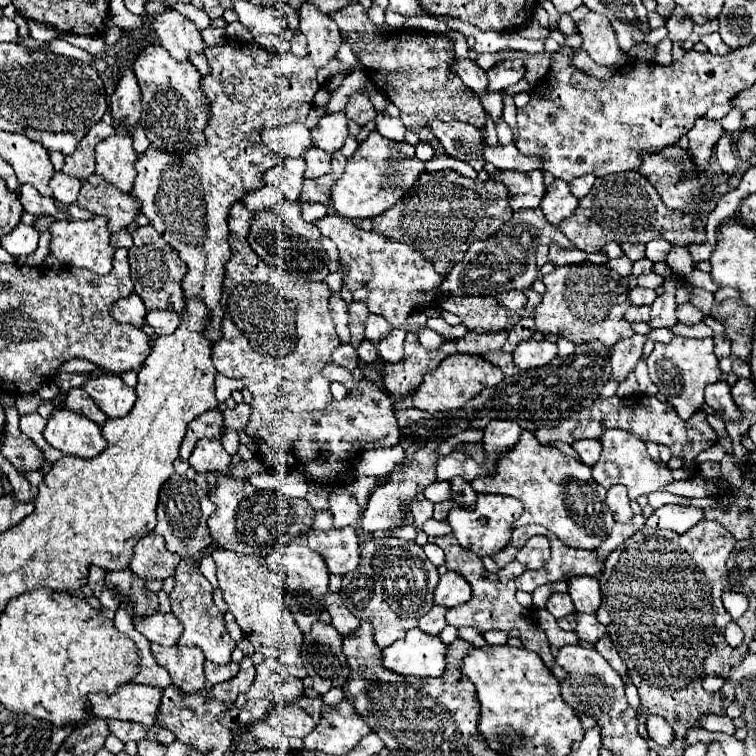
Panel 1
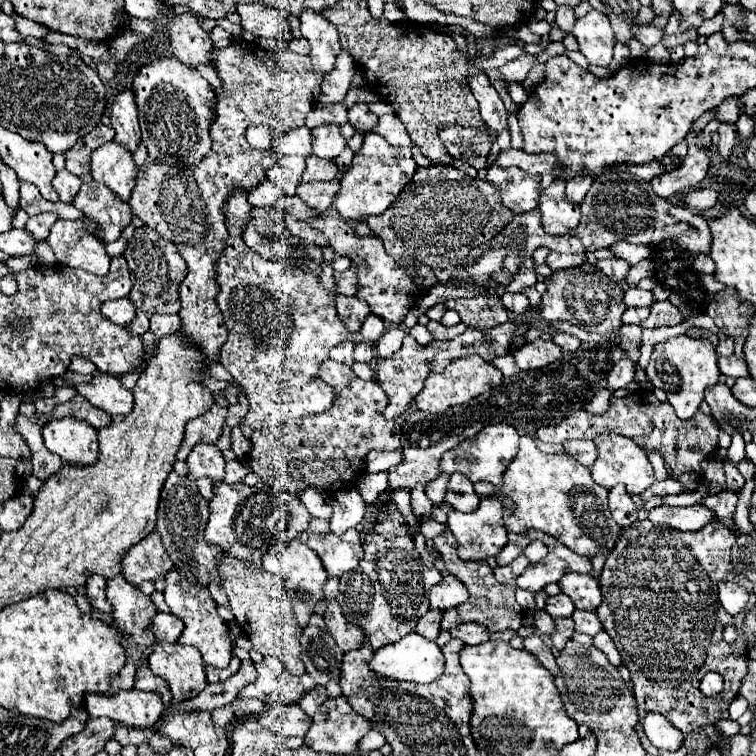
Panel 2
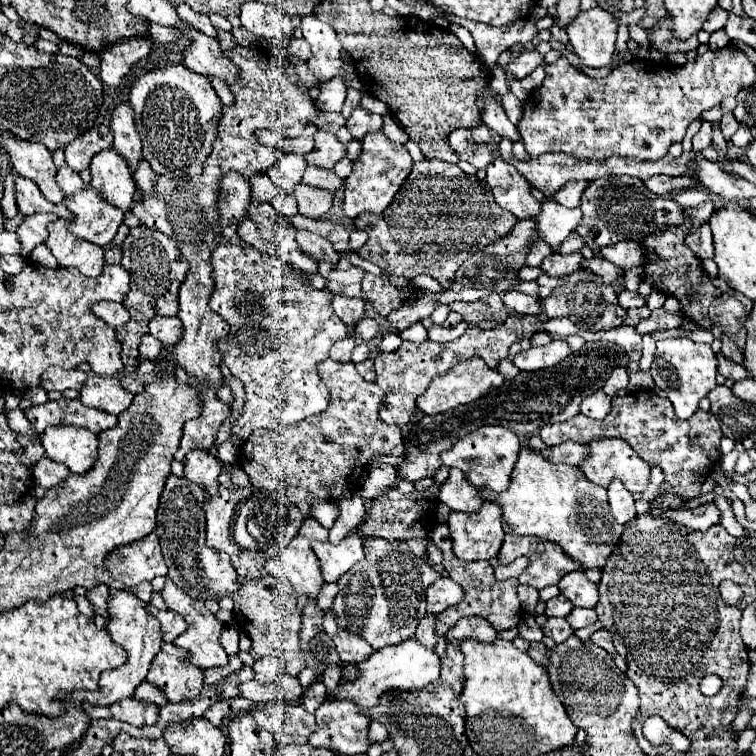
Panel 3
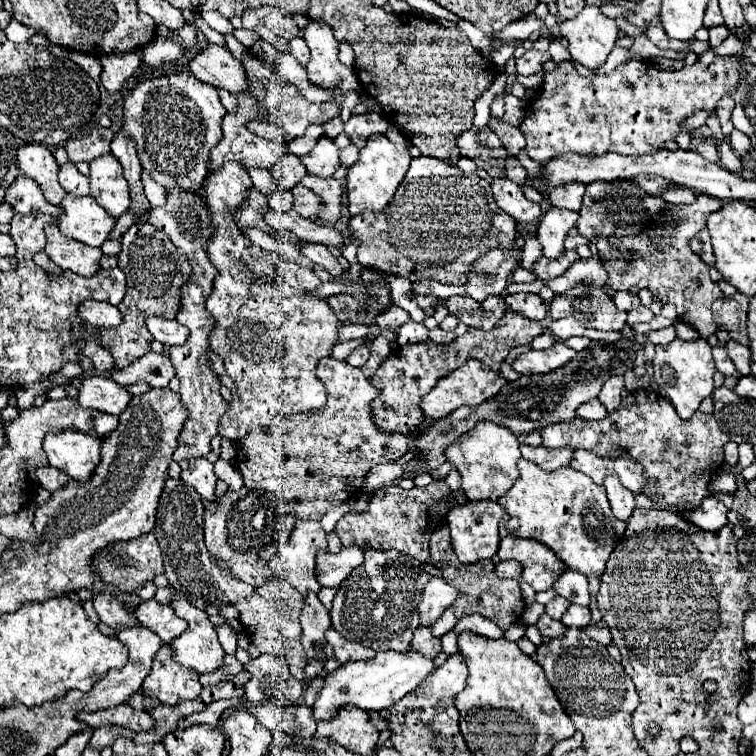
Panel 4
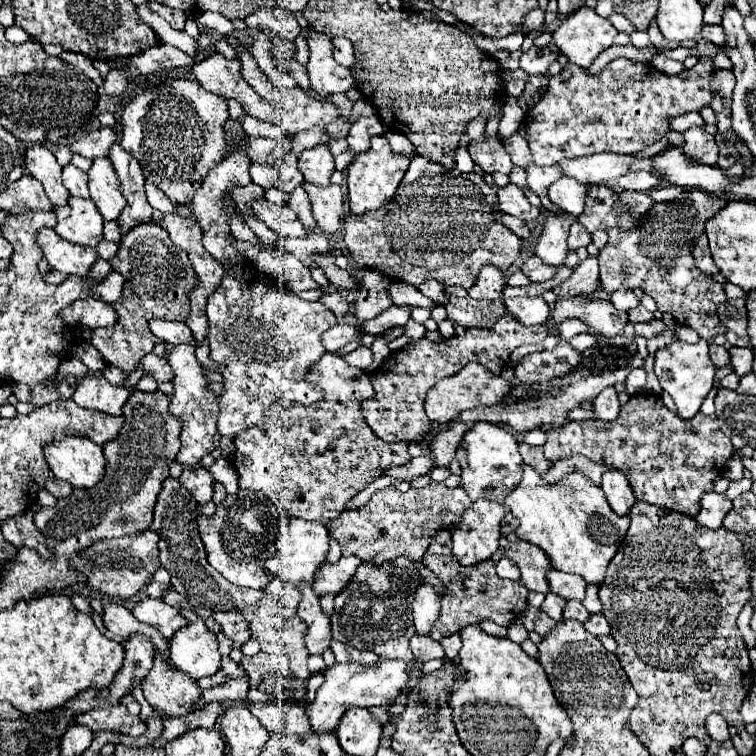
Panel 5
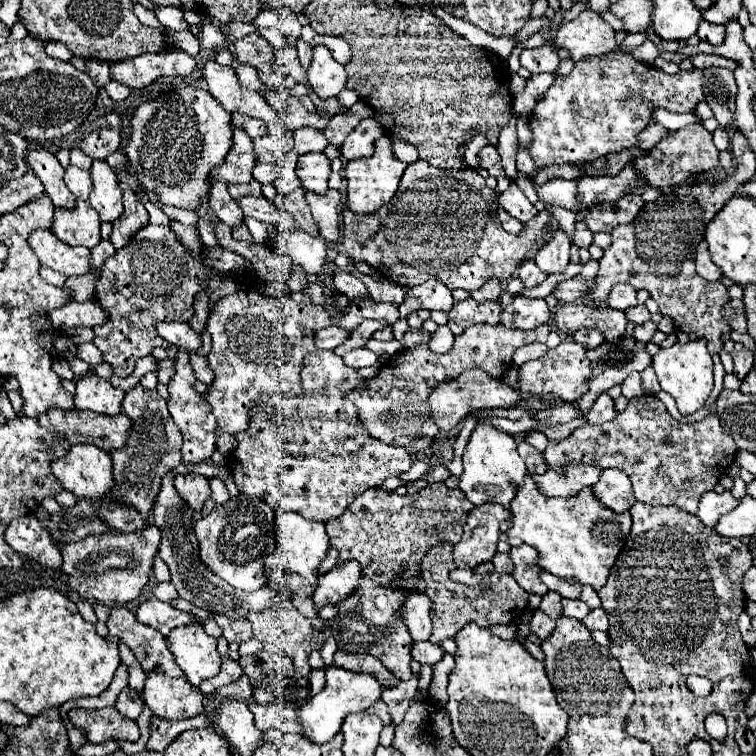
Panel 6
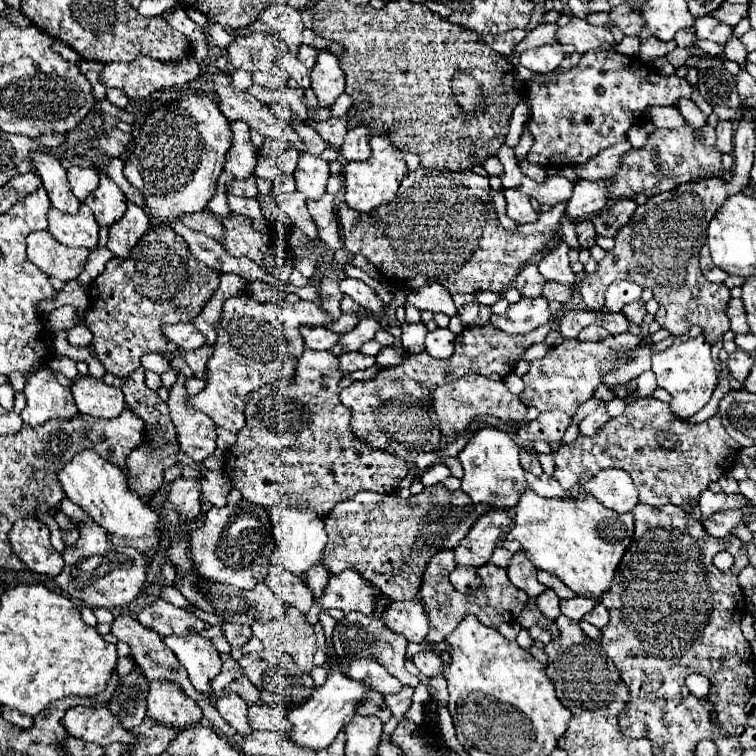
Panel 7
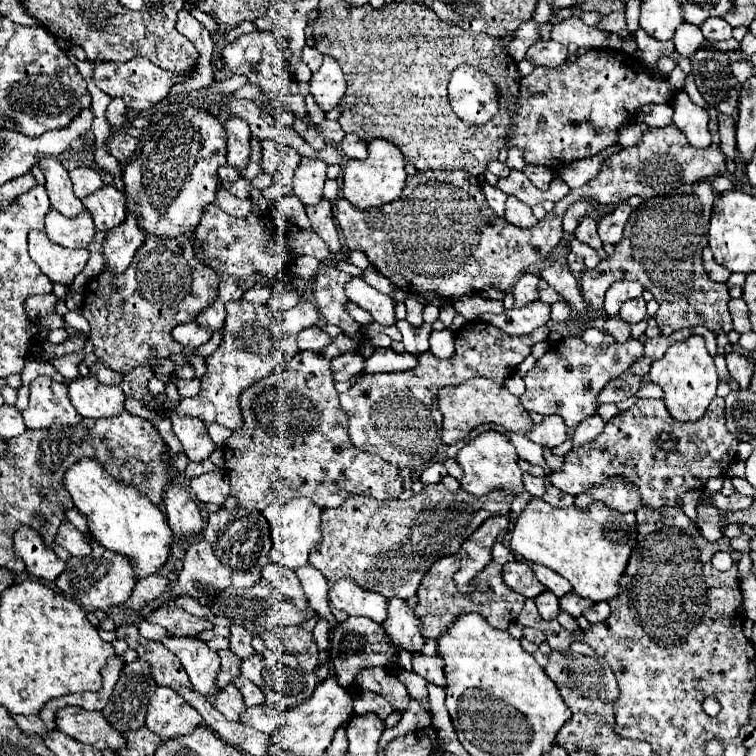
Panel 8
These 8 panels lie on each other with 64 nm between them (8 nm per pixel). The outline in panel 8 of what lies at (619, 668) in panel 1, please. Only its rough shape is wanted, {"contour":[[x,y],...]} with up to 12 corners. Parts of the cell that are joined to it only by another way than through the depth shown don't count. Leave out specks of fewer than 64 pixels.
{"contour":[[606,602],[584,610],[590,624],[604,622],[610,612]]}

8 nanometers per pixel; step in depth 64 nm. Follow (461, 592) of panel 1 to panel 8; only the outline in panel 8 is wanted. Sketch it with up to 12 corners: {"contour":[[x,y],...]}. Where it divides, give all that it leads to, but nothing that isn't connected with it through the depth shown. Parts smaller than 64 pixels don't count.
{"contour":[[406,600],[388,602],[384,630],[402,650],[424,646],[422,620]]}

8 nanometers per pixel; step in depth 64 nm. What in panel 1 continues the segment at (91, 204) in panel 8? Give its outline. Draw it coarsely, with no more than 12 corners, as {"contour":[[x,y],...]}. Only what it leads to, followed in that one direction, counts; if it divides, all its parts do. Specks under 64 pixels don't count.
{"contour":[[126,124],[96,144],[96,174],[122,192],[136,178],[136,150]]}

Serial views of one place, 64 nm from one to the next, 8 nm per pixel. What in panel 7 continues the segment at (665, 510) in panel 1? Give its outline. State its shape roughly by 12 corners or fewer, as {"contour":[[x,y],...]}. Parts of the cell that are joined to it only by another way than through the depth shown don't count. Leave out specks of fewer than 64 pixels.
{"contour":[[704,490],[698,500],[702,518],[720,510],[744,506],[740,494],[714,494]]}

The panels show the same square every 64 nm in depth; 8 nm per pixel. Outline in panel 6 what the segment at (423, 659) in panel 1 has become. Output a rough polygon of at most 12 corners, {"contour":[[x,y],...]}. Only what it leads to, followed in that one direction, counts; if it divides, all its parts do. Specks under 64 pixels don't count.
{"contour":[[326,668],[326,686],[300,708],[316,744],[344,716],[368,710],[388,690],[368,672]]}

